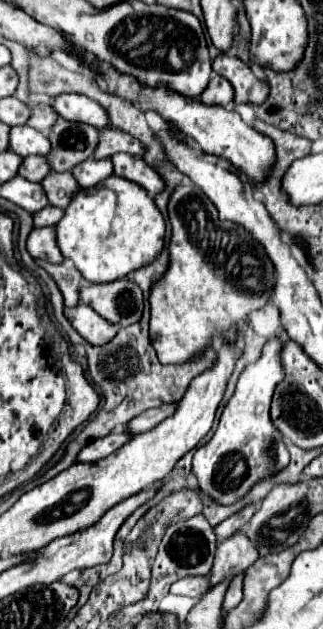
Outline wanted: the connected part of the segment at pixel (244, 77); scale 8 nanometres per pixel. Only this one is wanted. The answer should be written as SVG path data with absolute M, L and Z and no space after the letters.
M216 57L212 69L226 77L234 87L234 101L236 103L254 103L260 105L268 97L268 85L258 81L250 67L236 57Z

